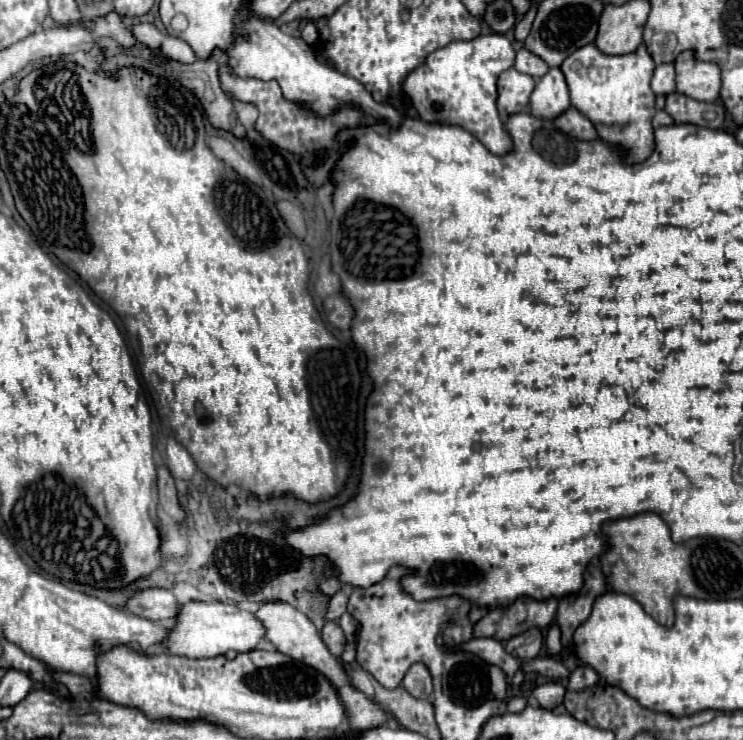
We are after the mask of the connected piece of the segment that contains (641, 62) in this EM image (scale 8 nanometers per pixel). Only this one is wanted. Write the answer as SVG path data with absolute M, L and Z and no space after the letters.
M586 44L586 48L578 48L578 52L568 56L560 64L560 70L566 78L572 106L594 122L598 136L604 142L626 148L626 162L642 162L652 154L652 116L656 96L650 90L650 78L654 72L654 62L644 44L638 46L638 52L624 56L608 56L594 44Z

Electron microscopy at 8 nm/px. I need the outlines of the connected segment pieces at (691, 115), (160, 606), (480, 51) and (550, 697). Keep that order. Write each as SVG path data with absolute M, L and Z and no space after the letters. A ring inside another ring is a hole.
M672 92L666 96L666 108L664 110L674 118L676 124L690 122L690 124L706 126L706 128L720 128L724 122L722 104L698 102L698 100L684 96L684 94L678 94L678 92ZM704 112L716 112L716 116L704 116Z
M162 588L142 590L126 604L128 612L152 622L172 622L176 620L180 608L182 604L176 600L176 596L170 590Z
M486 34L468 42L450 42L448 46L432 52L424 66L406 78L404 90L412 98L412 104L424 122L466 128L492 154L504 156L506 152L512 152L514 144L496 108L496 82L504 70L514 66L514 58L516 52L512 42L502 34Z
M558 682L542 684L542 686L534 688L534 692L532 692L532 696L540 704L540 708L546 708L546 710L554 710L558 704L562 704L564 694L566 694L566 688Z

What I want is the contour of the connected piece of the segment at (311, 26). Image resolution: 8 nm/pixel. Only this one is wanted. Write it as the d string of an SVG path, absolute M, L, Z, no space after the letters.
M313 21L307 22L301 32L301 37L310 46L313 46L316 43L316 41L318 40L318 30Z

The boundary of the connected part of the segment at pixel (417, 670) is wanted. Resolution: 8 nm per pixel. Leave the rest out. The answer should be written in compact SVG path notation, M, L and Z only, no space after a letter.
M422 662L410 666L410 670L404 676L404 688L414 698L428 698L432 694L432 678Z

